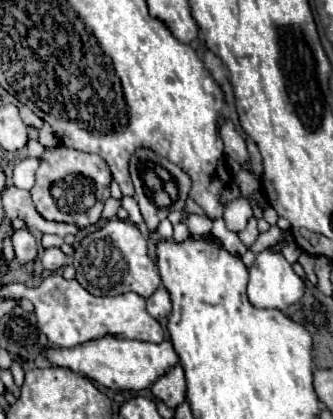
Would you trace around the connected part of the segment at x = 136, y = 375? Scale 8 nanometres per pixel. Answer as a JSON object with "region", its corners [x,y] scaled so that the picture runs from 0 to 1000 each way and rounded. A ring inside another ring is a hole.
{"region":[[[348,802],[288,807],[288,811],[270,811],[216,831],[144,826],[144,831],[126,831],[126,845],[138,850],[150,869],[252,893],[270,907],[348,936],[354,931],[432,931],[456,921],[462,907],[474,907],[474,897],[498,893],[523,869],[535,869],[535,845],[523,840],[511,811],[492,811],[480,821],[450,821],[450,816],[414,816],[414,811],[372,811]]]}

